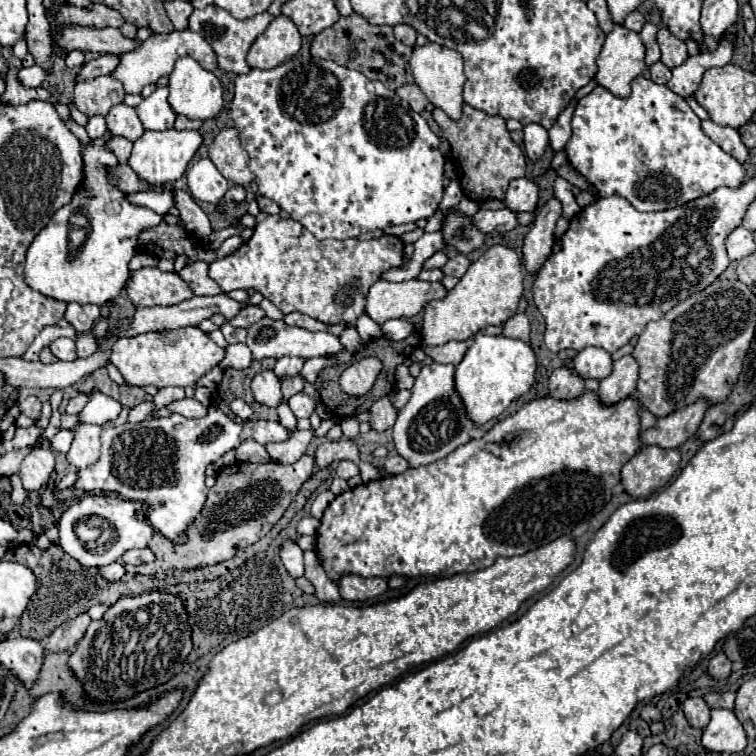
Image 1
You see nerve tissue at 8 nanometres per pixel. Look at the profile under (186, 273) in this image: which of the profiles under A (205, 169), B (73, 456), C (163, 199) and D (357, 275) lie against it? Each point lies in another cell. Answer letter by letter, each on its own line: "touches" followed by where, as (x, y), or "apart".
A: apart
B: apart
C: apart
D: touches (214, 279)

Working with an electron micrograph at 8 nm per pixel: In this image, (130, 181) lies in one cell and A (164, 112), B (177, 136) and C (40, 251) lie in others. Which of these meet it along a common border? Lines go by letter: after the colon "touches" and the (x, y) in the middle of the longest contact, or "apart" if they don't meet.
A: apart
B: touches (145, 179)
C: touches (115, 182)

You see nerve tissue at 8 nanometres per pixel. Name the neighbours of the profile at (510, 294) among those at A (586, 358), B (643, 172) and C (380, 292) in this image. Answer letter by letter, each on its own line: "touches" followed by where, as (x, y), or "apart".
A: apart
B: apart
C: touches (435, 299)

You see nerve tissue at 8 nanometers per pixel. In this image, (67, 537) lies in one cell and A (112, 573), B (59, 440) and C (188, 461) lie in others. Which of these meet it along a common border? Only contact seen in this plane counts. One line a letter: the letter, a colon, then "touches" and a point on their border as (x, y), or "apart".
A: touches (108, 564)
B: apart
C: touches (134, 500)

